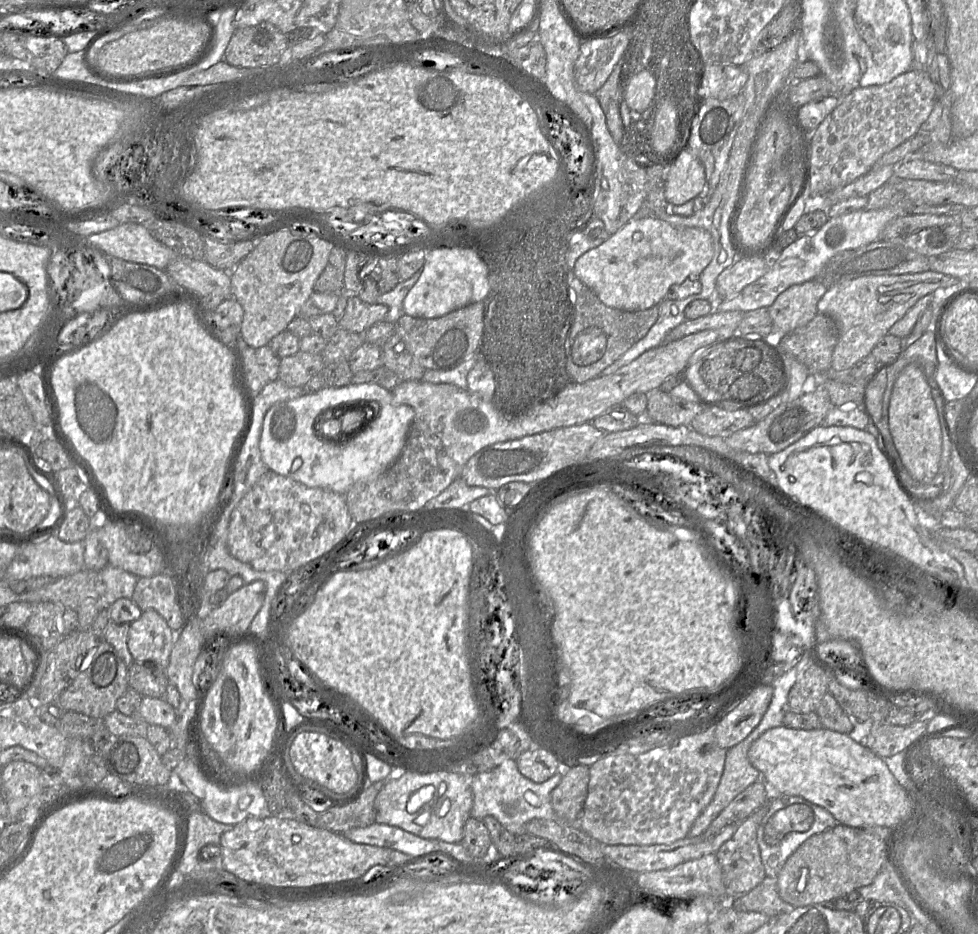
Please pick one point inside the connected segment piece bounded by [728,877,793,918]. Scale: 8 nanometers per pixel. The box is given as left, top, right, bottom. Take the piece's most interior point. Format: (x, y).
(764, 898)

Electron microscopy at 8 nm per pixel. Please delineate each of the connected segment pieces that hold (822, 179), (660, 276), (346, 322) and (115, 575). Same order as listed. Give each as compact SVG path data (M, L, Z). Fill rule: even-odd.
M910 69L883 85L859 87L846 96L840 104L812 132L810 139L811 195L828 195L861 176L867 174L874 164L912 136L930 115L936 103L936 91L929 74L925 70Z
M657 218L630 220L601 245L581 255L573 272L606 306L640 311L666 299L669 288L699 275L713 258L711 234L694 227L677 228Z
M348 294L347 307L339 327L350 332L364 333L374 324L384 321L388 313L385 304L367 304L357 294Z
M110 564L100 570L99 573L106 585L103 608L109 607L120 598L132 598L140 577Z

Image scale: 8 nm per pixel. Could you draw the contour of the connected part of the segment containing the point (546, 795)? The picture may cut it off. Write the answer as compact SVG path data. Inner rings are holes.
M505 760L496 768L473 777L473 805L470 817L482 820L486 816L493 816L513 835L528 834L524 833L524 824L532 819L566 822L552 808L551 792L567 772L564 767L559 766L557 773L550 779L543 783L535 783L520 773L515 760Z

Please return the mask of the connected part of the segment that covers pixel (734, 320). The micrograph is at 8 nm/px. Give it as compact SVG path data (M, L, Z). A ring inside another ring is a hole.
M712 311L710 314L693 320L685 320L672 329L663 343L679 340L687 335L703 330L713 329L719 333L719 339L732 332L737 332L743 314L740 311Z

